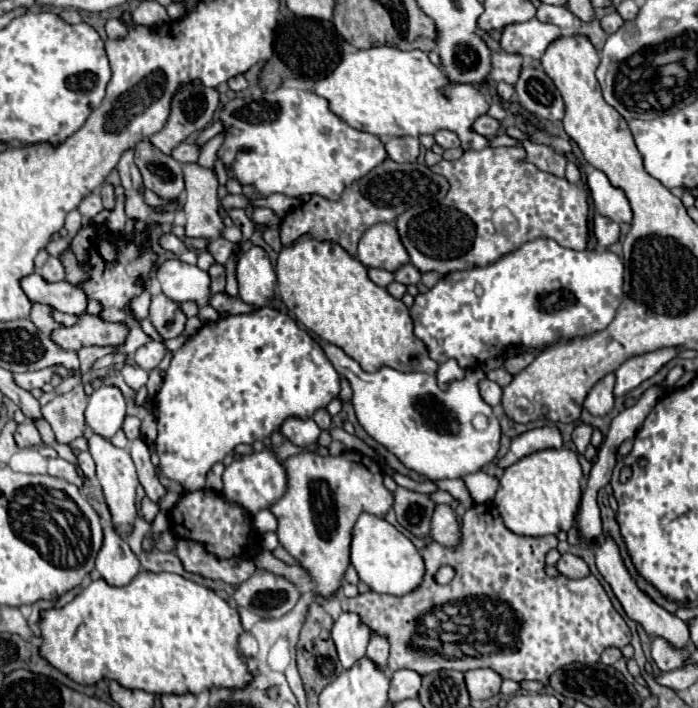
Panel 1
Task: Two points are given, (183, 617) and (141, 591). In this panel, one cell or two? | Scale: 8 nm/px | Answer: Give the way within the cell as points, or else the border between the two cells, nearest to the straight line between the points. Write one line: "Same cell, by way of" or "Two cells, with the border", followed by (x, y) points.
Same cell, by way of (173, 623)

